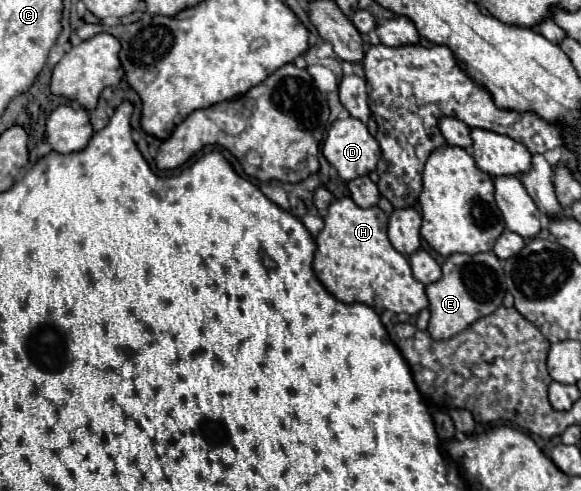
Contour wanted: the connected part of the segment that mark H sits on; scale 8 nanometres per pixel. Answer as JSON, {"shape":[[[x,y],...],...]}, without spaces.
{"shape":[[[342,197],[330,203],[328,215],[324,217],[324,229],[316,237],[316,255],[314,255],[314,273],[318,281],[326,287],[330,295],[334,295],[342,303],[364,303],[374,309],[388,309],[392,313],[408,313],[418,315],[418,311],[428,307],[428,299],[424,293],[424,285],[412,277],[408,259],[398,253],[386,235],[388,217],[380,207],[360,209],[350,197]]]}

